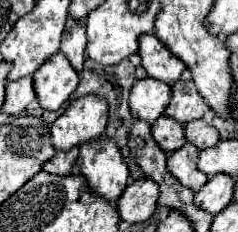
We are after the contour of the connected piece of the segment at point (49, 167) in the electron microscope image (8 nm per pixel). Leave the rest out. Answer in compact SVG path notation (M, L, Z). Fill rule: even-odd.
M73 147L71 151L57 151L53 159L49 159L43 165L43 171L53 173L53 175L69 175L73 171L77 157L79 157L79 147Z

